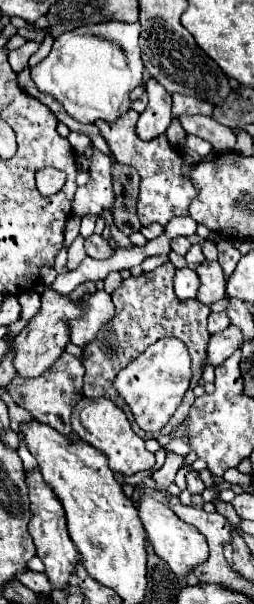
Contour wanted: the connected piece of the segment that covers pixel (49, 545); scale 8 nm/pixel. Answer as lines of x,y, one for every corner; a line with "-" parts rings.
27,470
25,472
25,482
29,488
29,500
31,500
31,522
27,526
35,548
37,548
37,556
41,558
41,562
45,564
45,574
49,578
49,582
55,588
65,588
69,576
75,572
77,566
77,550
75,544
71,542
69,534
67,534
67,522
65,522
65,510
59,502
59,498
55,496
53,488
43,480
41,470

